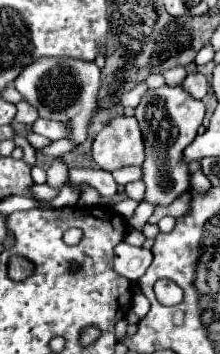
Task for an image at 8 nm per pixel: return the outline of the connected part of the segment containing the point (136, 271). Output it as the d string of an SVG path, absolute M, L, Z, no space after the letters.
M121 242L115 248L115 270L121 276L129 278L131 282L137 282L151 266L151 258L153 258L151 250L135 248L135 246L129 246L127 242Z

